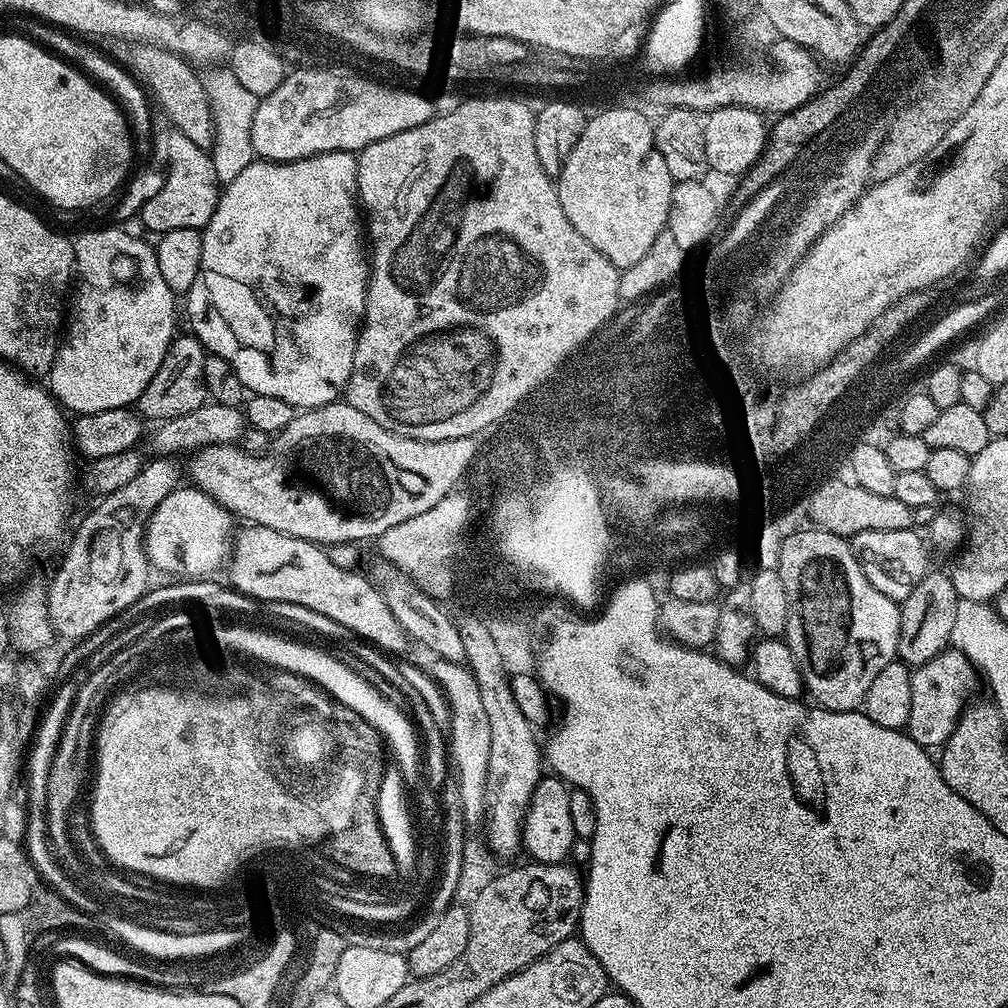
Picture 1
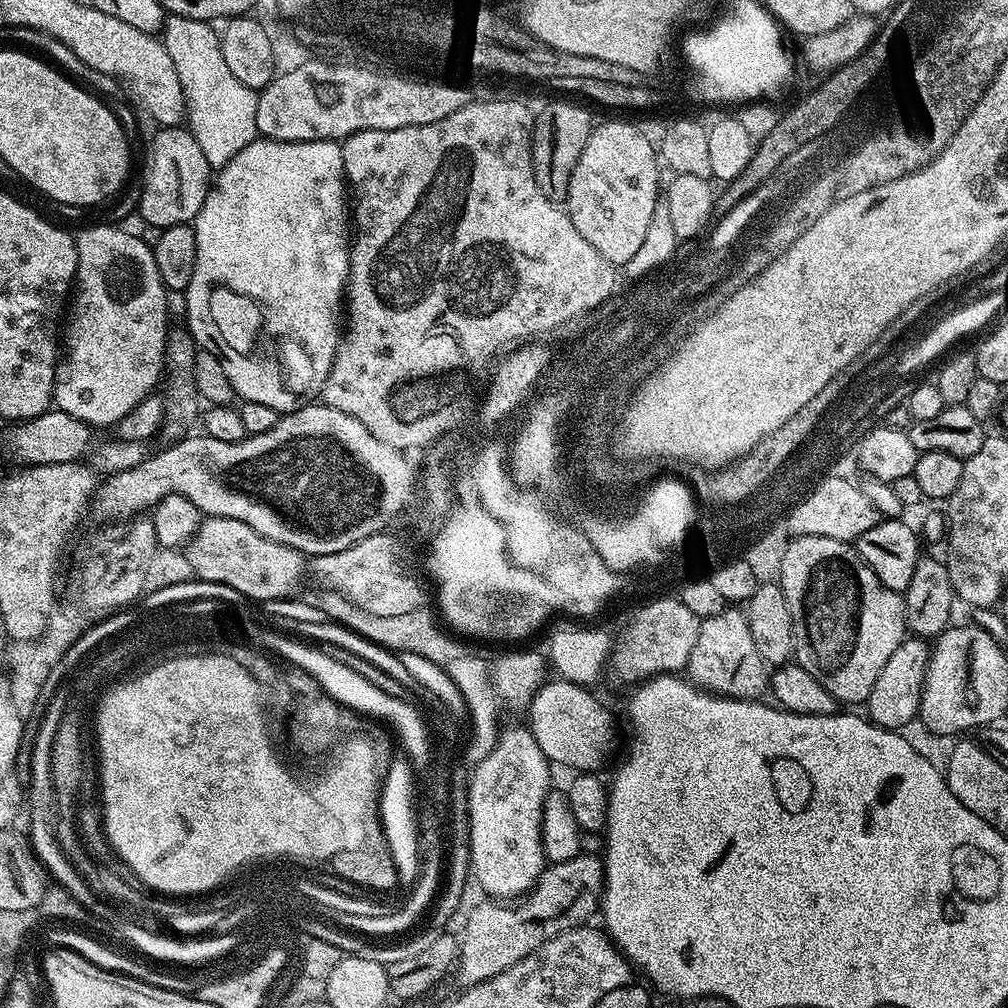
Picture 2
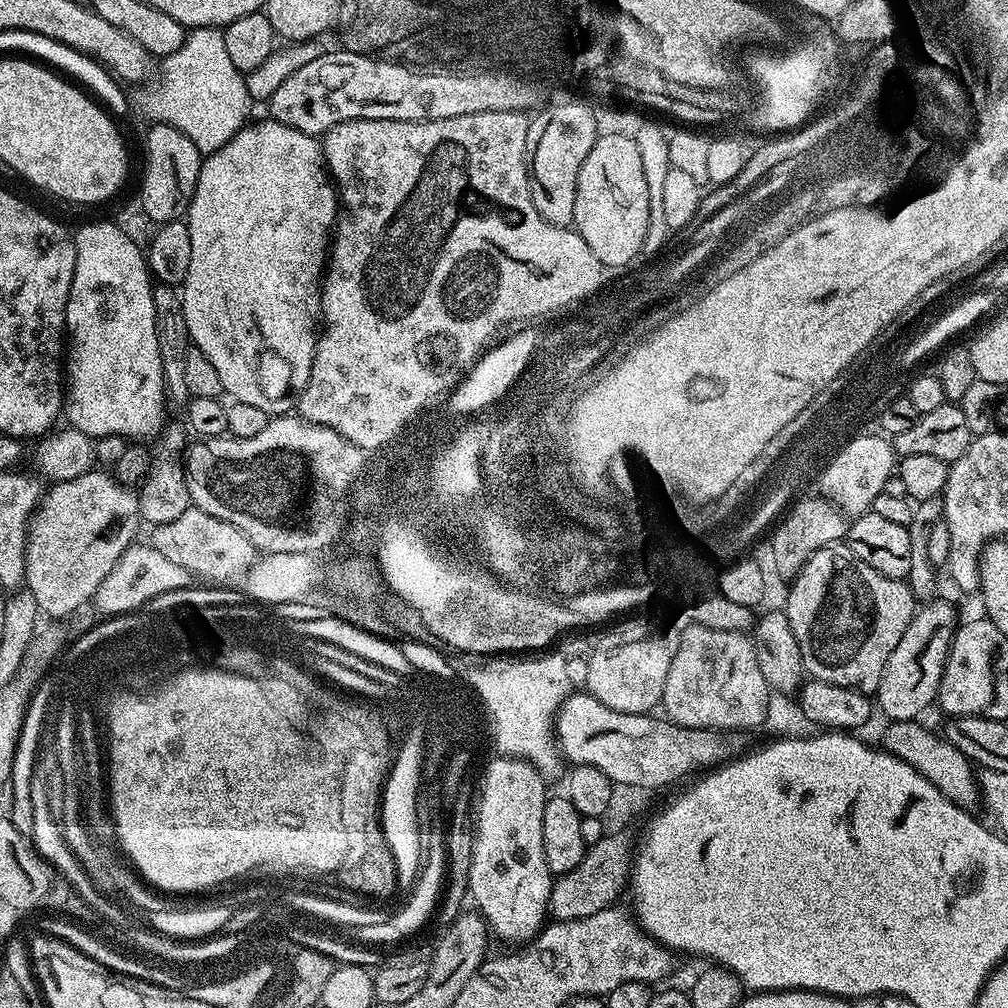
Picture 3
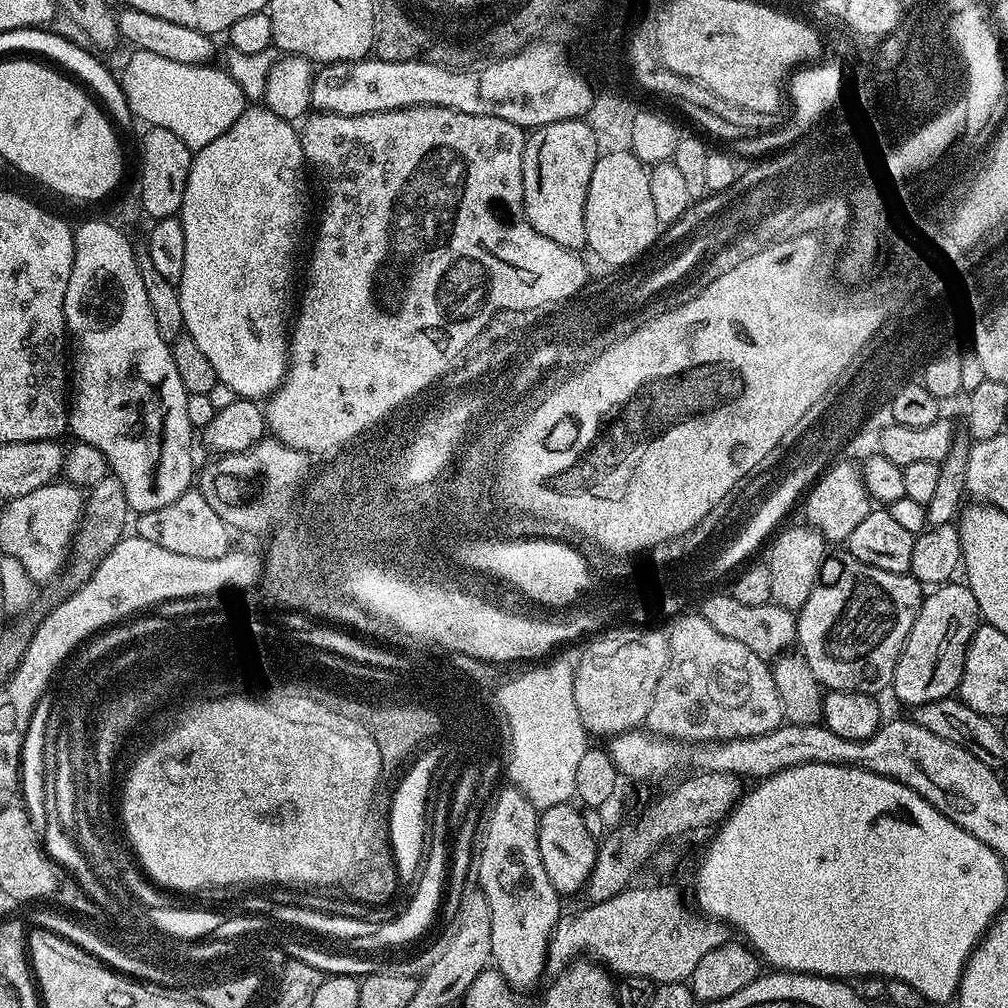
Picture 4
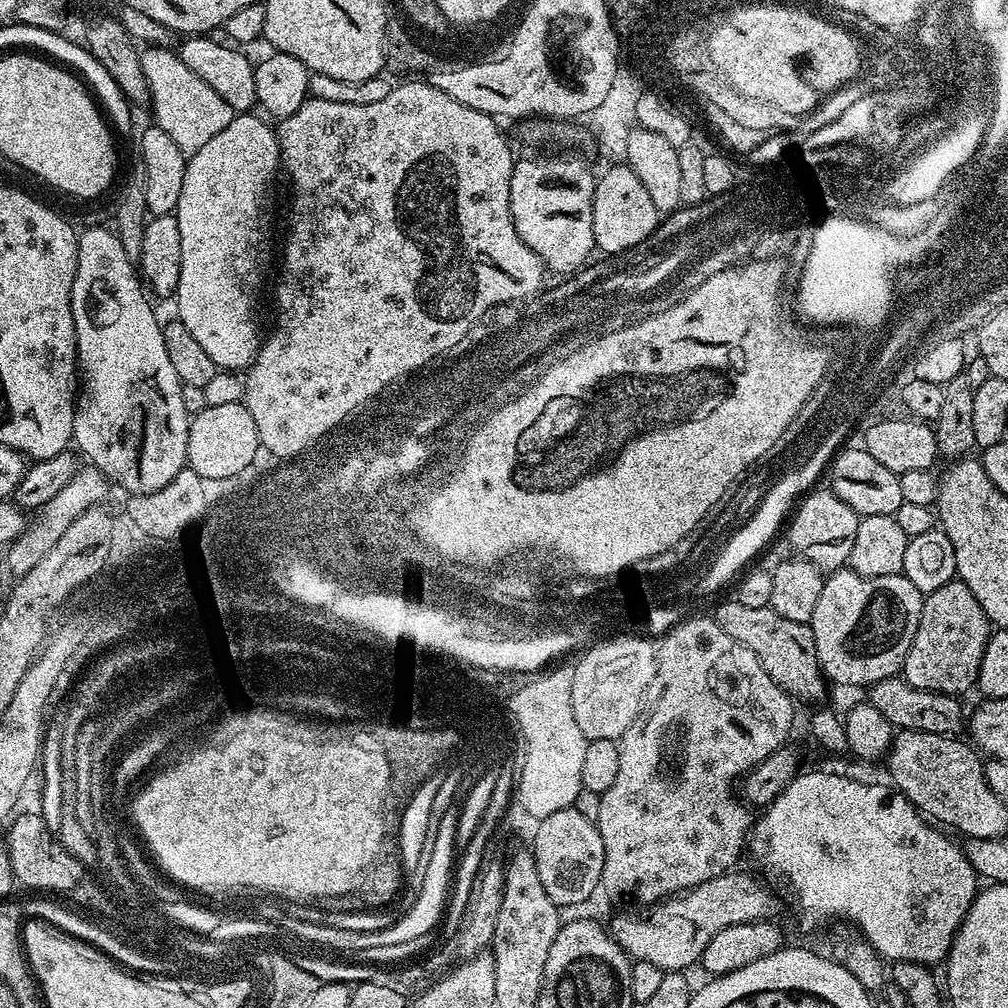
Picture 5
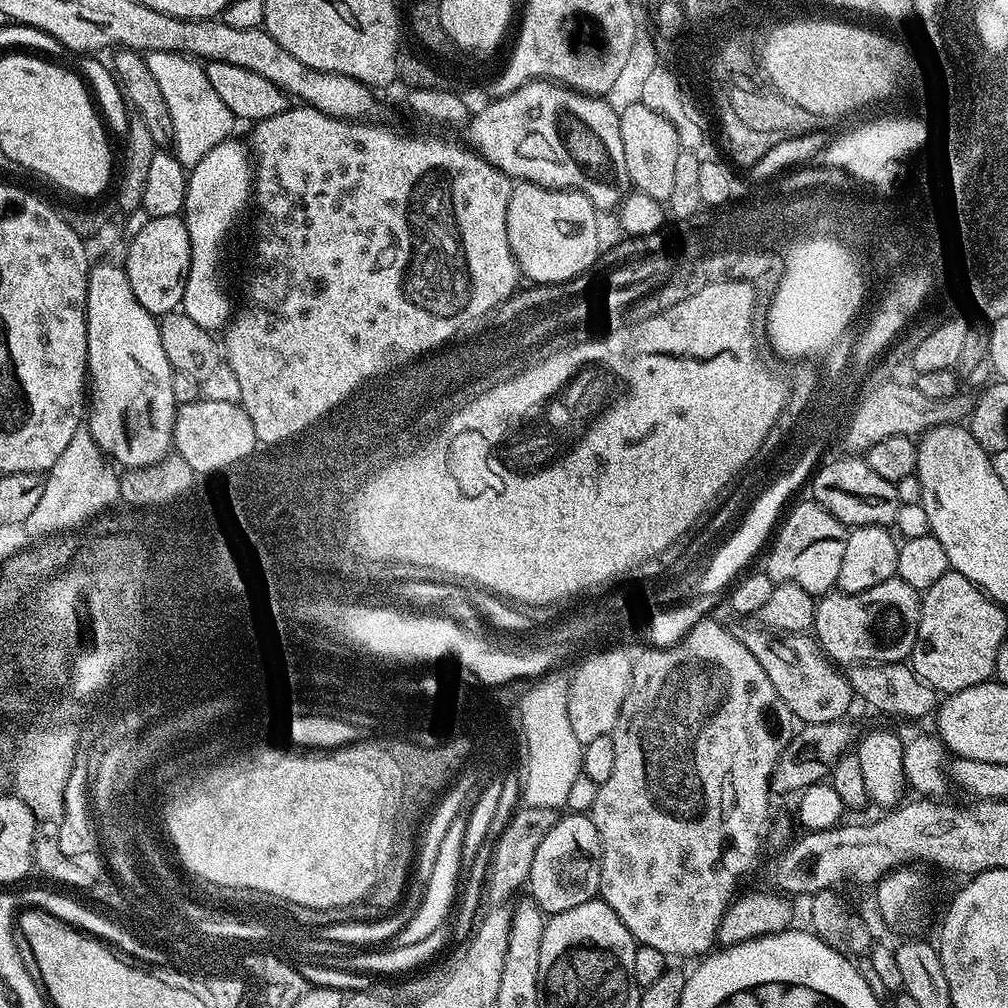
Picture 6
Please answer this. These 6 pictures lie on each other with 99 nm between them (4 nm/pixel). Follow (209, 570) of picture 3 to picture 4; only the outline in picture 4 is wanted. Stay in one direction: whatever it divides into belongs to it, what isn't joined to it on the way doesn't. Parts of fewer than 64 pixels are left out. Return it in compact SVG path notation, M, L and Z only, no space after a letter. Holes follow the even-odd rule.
M198 488L188 489L168 506L162 507L161 510L143 512L135 520L137 522L134 530L138 536L174 553L210 558L224 552L226 548L224 520L218 517Z

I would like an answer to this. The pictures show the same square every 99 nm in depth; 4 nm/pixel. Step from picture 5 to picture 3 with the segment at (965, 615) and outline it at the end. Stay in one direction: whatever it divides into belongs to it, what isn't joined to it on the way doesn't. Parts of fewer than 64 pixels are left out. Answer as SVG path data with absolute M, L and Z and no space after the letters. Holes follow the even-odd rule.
M940 599L930 600L917 611L910 626L906 626L906 634L902 634L902 642L898 642L894 654L890 654L880 687L874 693L879 711L881 708L889 716L889 721L916 720L919 712L937 703L952 639L958 627L955 606Z

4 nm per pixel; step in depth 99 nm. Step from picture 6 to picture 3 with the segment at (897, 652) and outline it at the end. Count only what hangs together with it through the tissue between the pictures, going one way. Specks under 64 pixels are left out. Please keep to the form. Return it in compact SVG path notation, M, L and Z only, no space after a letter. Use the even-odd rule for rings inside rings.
M843 543L818 550L791 581L788 621L802 650L804 671L811 679L875 693L894 646L918 611L918 601L904 580L878 574Z

